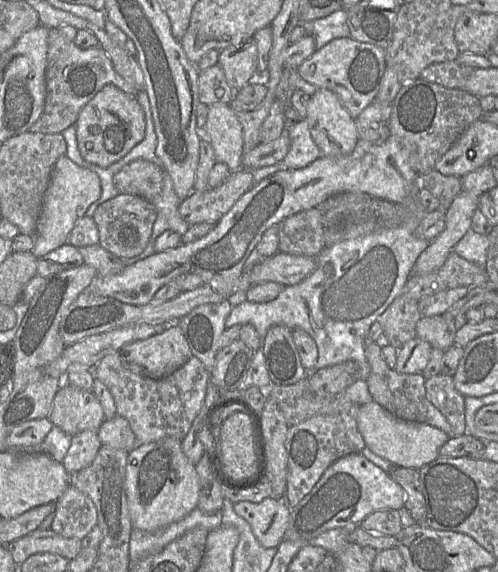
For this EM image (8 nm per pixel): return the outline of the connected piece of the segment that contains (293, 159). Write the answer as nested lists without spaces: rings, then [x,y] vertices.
[[[306,118],[300,119],[292,127],[286,128],[285,133],[290,138],[290,148],[282,160],[287,169],[306,167],[316,159],[322,157],[320,149],[313,141]]]

